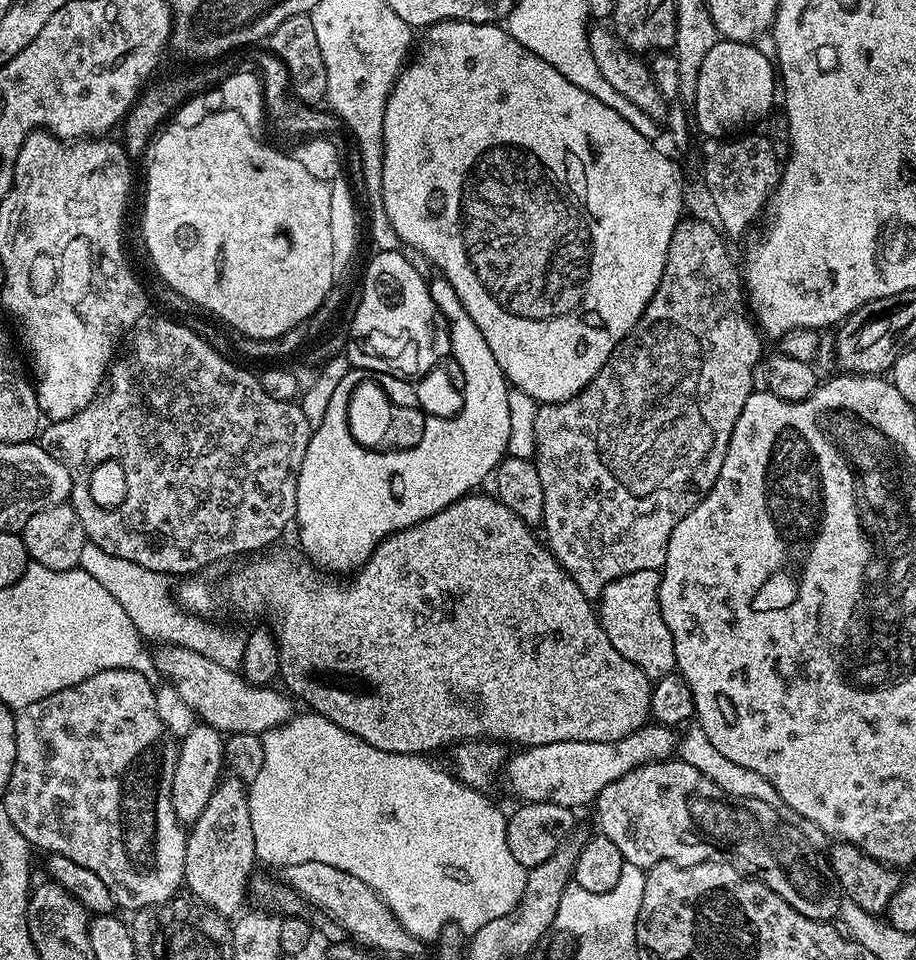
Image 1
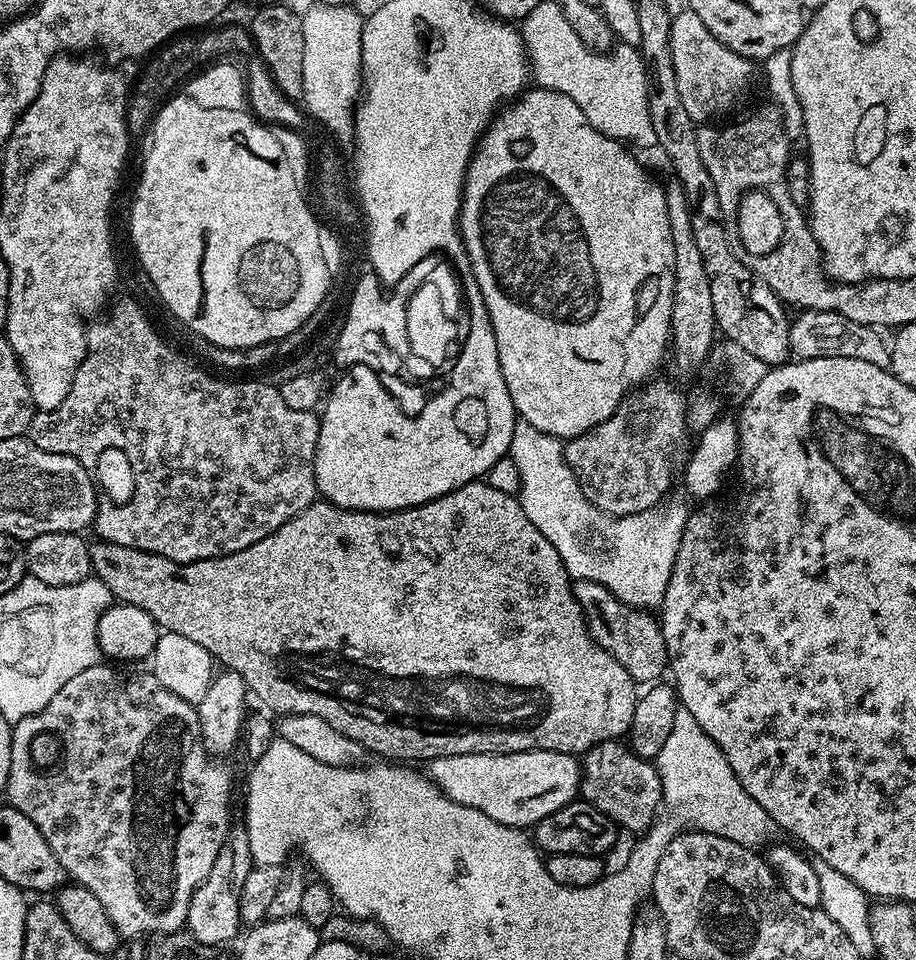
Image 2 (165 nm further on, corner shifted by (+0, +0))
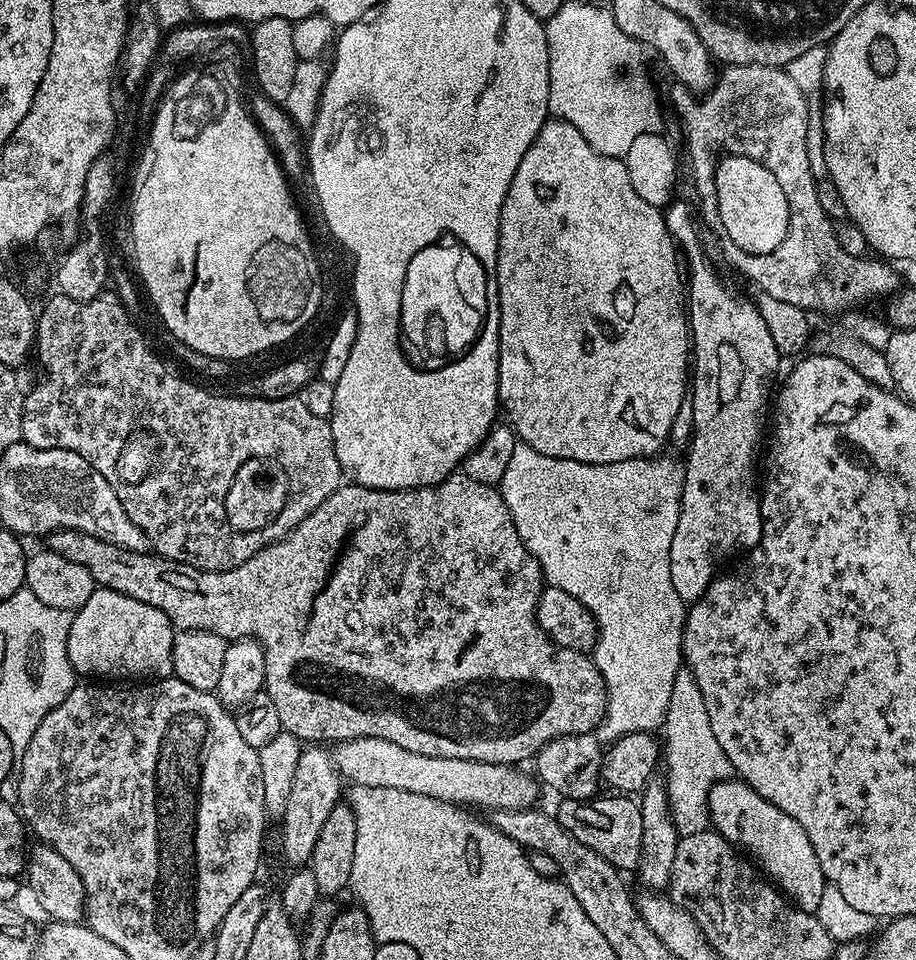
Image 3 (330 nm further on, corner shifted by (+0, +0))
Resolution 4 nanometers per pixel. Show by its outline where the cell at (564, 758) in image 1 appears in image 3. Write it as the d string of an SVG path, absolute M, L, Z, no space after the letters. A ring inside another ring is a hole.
M369 736L339 741L331 749L331 755L341 777L345 781L353 780L351 783L356 786L382 786L394 790L410 790L410 794L426 794L426 798L438 798L447 804L471 806L473 809L518 810L531 808L537 803L537 777L531 771L523 772L525 769L520 766L491 764L466 758L430 758L430 754L414 754L414 750L406 750L403 746L397 746L395 742L386 742L386 738L370 738Z

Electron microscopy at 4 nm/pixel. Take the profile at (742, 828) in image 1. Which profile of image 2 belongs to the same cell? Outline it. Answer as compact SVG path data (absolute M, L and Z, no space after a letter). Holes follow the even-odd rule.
M607 740L583 753L579 795L590 806L602 810L621 829L643 834L662 808L660 776L653 761L643 760L627 743Z

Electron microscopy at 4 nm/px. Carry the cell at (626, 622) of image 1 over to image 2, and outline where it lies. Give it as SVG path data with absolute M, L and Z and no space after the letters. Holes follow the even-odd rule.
M577 580L573 583L572 593L582 606L582 614L588 623L588 633L613 656L635 680L637 685L648 686L659 681L668 668L668 651L662 638L659 619L651 611L633 608L624 604L606 586L589 580Z

